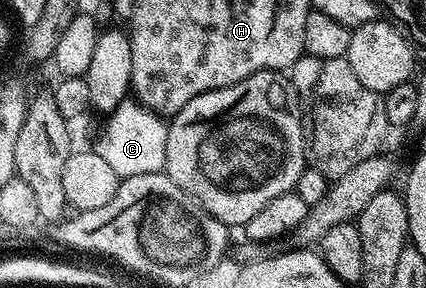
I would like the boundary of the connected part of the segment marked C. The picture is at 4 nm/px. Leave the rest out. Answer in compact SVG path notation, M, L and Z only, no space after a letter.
M134 98L123 99L122 103L109 113L106 129L96 144L96 151L119 178L132 175L162 172L166 167L167 121L157 112Z

